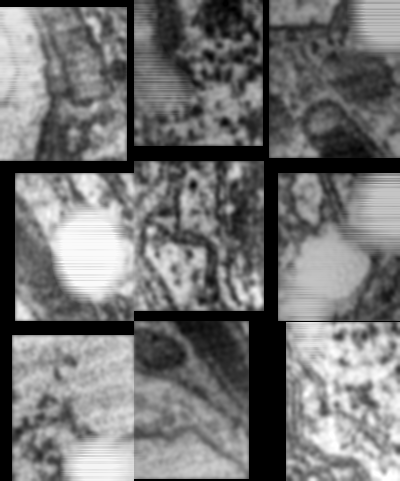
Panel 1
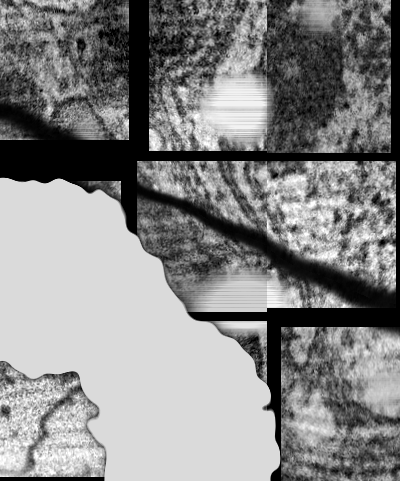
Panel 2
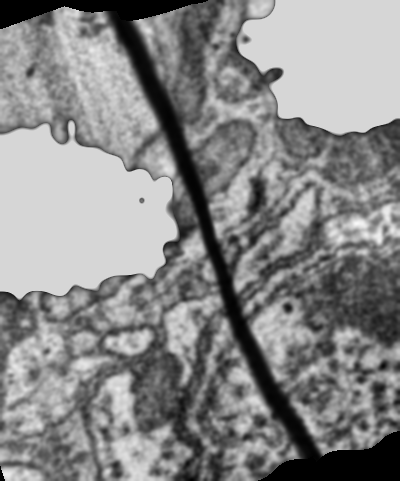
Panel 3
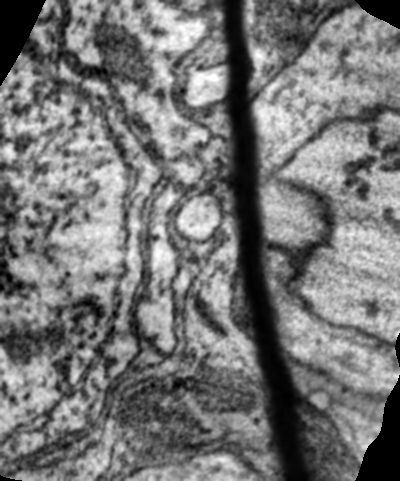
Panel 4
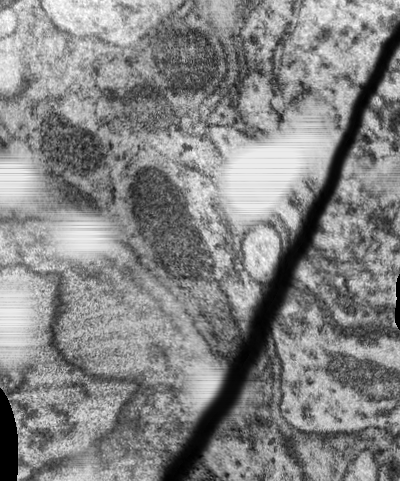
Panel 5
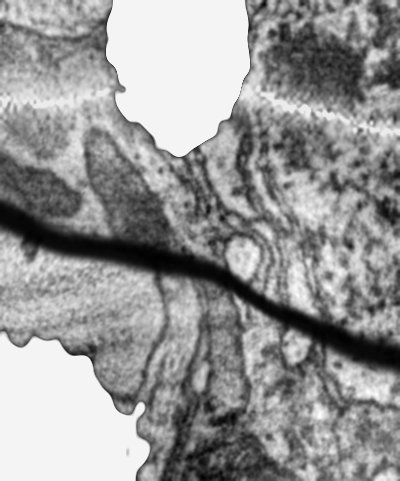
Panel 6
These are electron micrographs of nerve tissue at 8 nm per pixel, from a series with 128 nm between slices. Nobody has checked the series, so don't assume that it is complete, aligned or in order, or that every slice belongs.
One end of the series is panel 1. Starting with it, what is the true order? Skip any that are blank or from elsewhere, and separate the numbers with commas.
1, 2, 6, 3, 4, 5

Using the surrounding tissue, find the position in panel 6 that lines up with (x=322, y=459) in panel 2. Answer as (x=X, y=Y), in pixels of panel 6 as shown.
(x=315, y=449)

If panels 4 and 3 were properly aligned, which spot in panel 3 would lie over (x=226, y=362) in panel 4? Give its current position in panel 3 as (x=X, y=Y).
(x=276, y=155)

